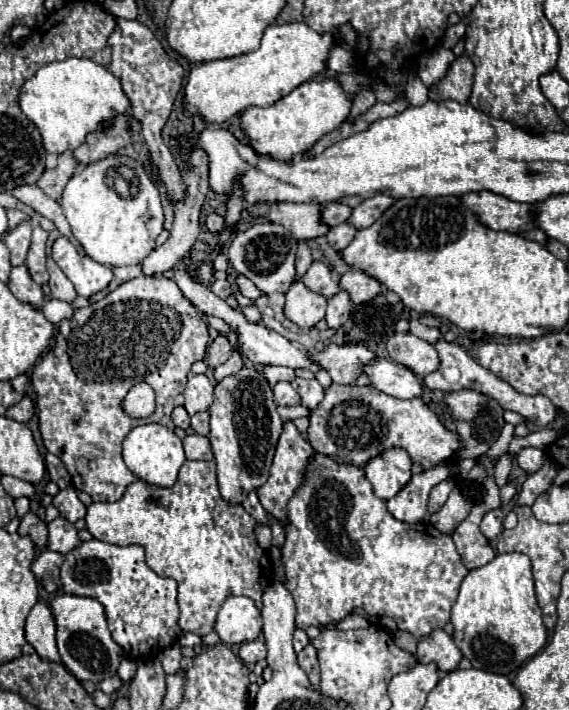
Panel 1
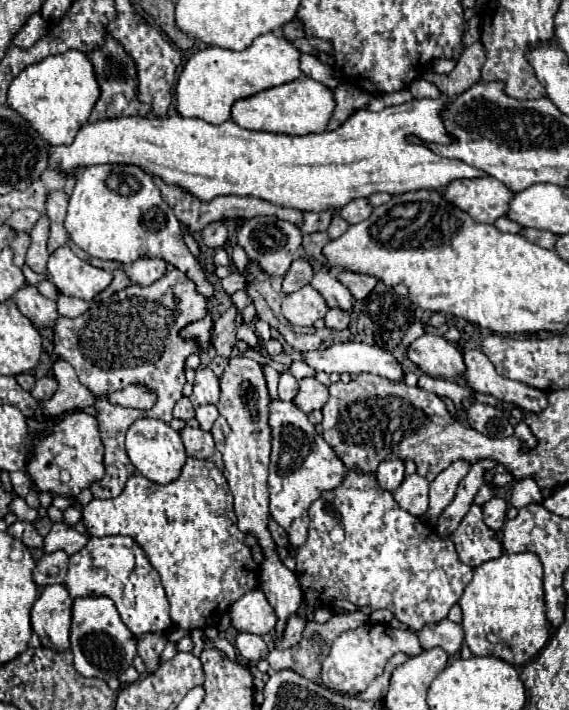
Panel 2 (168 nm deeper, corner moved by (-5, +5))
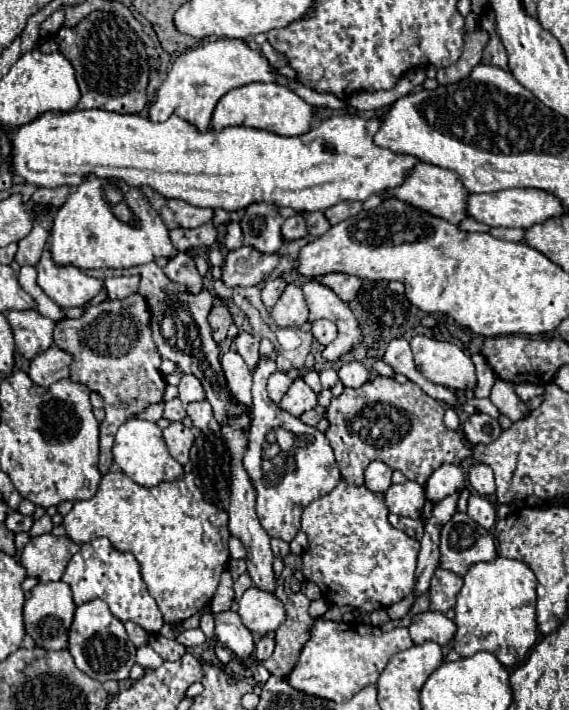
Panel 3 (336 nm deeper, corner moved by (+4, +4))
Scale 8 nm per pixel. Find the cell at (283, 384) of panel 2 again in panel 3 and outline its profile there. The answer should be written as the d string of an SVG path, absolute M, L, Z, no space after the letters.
M276 370L276 372L268 378L268 386L266 386L266 390L268 390L268 394L270 394L270 398L272 398L274 402L280 402L282 396L288 392L290 386L292 386L292 380L290 380L284 372Z

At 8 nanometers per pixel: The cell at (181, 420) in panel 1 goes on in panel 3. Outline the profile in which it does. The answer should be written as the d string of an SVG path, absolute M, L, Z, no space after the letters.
M172 398L168 402L164 402L164 418L168 418L170 422L182 420L186 416L186 408L180 402L180 398Z

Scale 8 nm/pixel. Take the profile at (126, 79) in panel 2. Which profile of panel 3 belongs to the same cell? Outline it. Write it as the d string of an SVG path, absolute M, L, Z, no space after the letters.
M92 12L76 28L60 28L56 40L60 52L76 70L76 80L82 92L76 110L102 108L118 114L138 114L146 106L148 54L144 42L120 16L114 16L112 12Z

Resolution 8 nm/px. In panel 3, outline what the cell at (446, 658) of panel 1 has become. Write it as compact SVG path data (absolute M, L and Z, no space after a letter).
M422 612L412 618L408 630L414 644L424 644L430 640L438 646L446 646L454 638L456 624L442 616L442 612Z

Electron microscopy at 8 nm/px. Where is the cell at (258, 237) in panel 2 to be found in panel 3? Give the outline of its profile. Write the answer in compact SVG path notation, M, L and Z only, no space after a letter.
M250 204L246 208L246 216L240 220L244 232L244 246L256 248L262 254L276 254L284 240L282 228L284 218L278 214L278 206L274 204Z

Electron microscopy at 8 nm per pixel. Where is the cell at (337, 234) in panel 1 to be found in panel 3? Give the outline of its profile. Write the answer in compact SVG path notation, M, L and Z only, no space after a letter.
M310 212L304 216L306 216L306 224L308 224L308 234L312 238L318 238L330 230L330 222L326 220L324 212Z

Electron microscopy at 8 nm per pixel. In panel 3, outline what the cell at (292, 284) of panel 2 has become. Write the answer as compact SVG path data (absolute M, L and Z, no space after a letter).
M282 276L270 278L270 280L264 284L264 288L262 288L262 302L264 302L264 306L266 306L268 310L272 310L272 306L278 302L278 298L282 296L282 292L284 292L286 286L288 286L288 282L286 282Z

